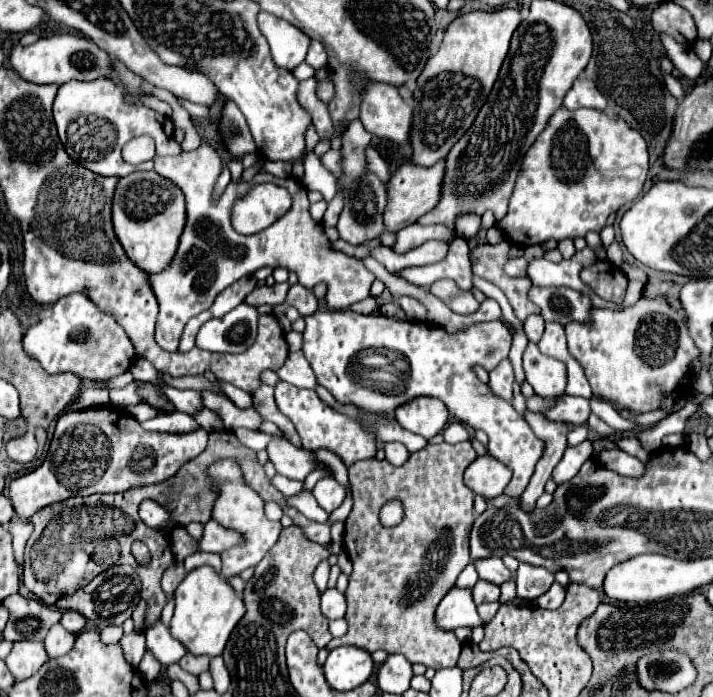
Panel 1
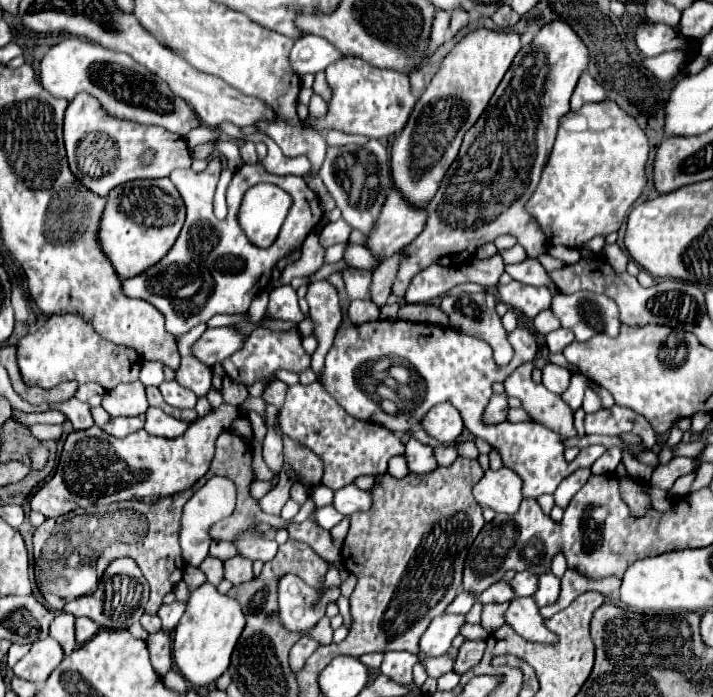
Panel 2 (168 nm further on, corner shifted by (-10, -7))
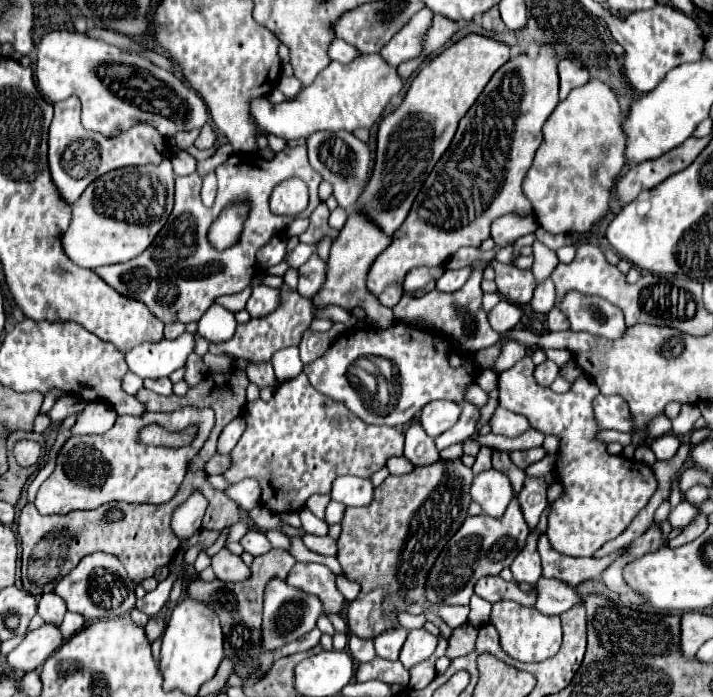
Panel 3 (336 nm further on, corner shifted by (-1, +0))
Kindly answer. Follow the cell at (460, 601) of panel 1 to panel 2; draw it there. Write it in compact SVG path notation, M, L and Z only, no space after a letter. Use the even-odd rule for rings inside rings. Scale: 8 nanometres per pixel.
M441 614L437 616L427 632L421 636L421 648L425 656L441 656L451 648L453 638L459 634L461 626L465 626L465 614Z

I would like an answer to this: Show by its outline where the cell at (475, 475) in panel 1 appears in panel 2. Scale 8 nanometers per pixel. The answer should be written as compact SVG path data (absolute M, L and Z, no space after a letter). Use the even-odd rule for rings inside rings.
M509 468L487 470L473 486L473 496L483 508L513 514L521 504L521 476Z

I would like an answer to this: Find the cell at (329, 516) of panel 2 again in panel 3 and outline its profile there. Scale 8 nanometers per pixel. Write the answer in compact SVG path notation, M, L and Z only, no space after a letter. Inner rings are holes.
M330 501L330 505L326 507L326 521L328 525L332 523L342 523L342 517L344 517L344 505L338 503L338 501Z

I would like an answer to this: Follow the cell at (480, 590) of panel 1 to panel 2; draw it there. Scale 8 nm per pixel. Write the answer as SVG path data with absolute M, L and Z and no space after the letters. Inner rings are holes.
M505 580L495 582L493 586L489 586L485 592L479 594L479 600L483 604L493 604L493 602L511 602L515 596L515 592L511 592L511 586Z

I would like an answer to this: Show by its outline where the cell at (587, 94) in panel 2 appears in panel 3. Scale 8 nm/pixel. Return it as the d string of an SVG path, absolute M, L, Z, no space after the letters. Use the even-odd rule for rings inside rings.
M568 59L558 61L558 77L560 77L560 99L564 99L572 89L584 85L590 79L586 69L574 65Z

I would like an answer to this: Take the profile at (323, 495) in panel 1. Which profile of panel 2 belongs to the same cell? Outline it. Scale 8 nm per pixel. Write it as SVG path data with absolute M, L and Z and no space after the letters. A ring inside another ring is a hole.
M349 484L349 486L343 486L335 492L333 506L343 516L351 516L353 512L361 512L361 510L371 508L371 498L369 498L369 492L363 492L359 488L355 488L353 484Z

